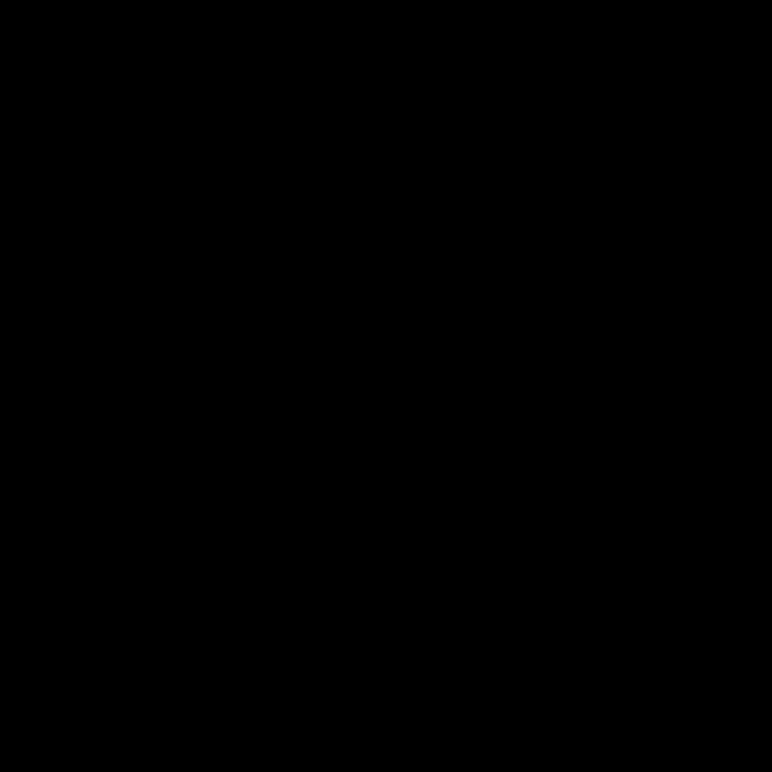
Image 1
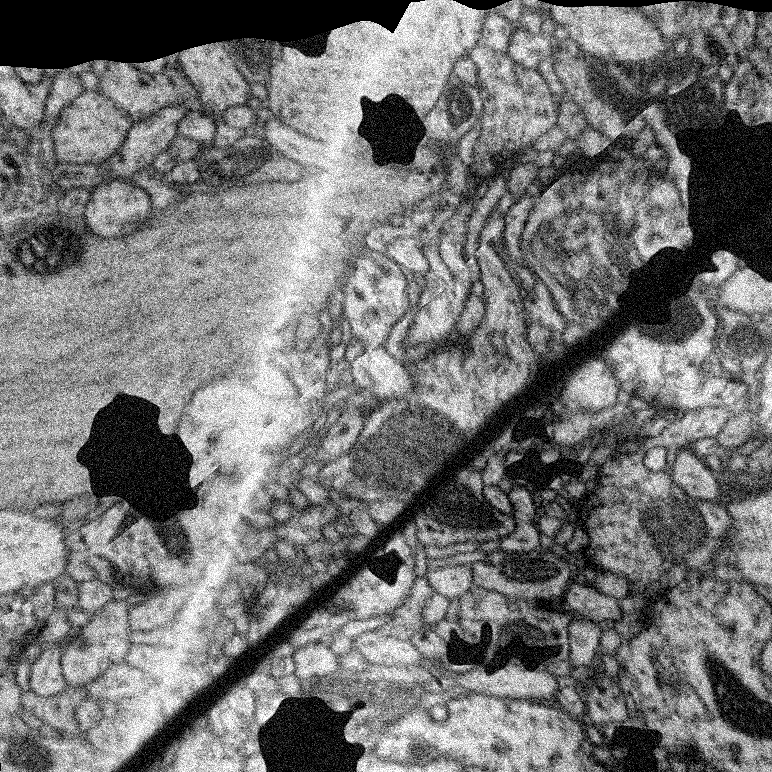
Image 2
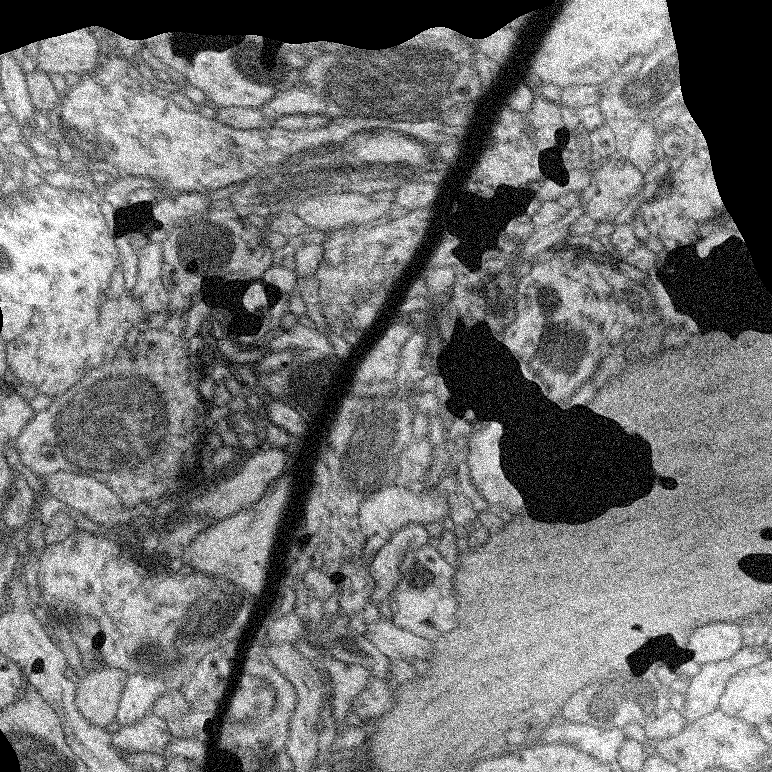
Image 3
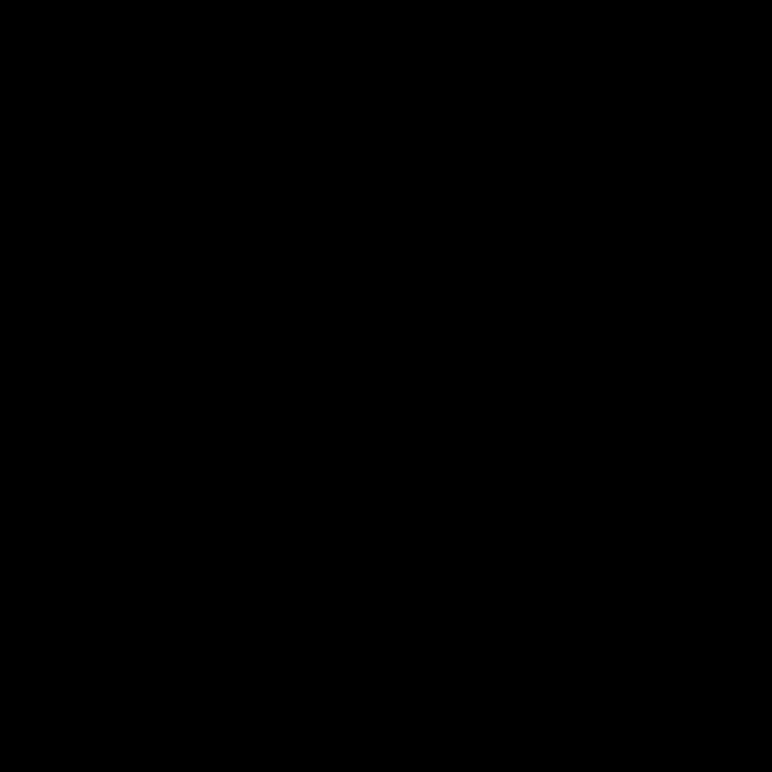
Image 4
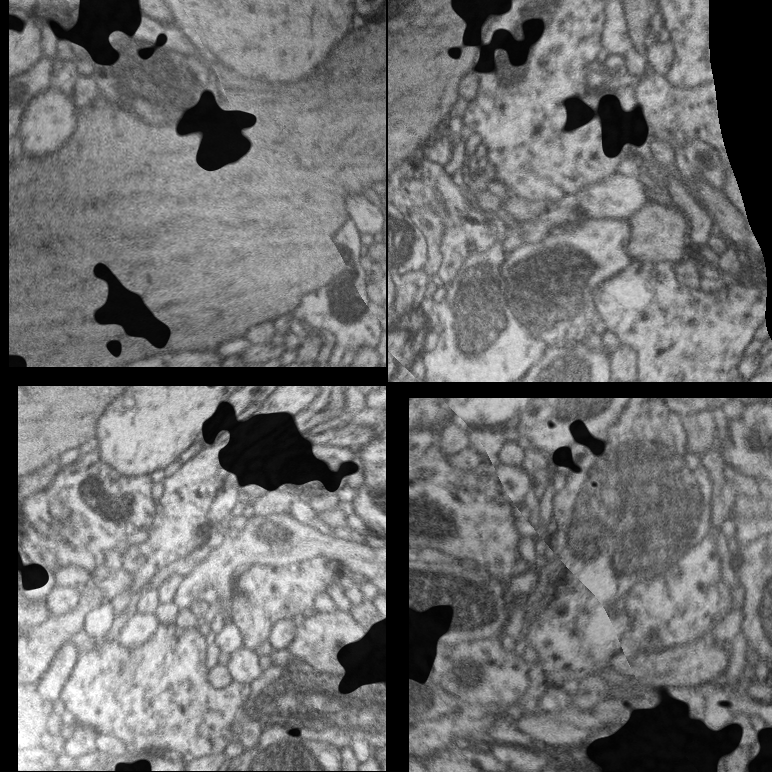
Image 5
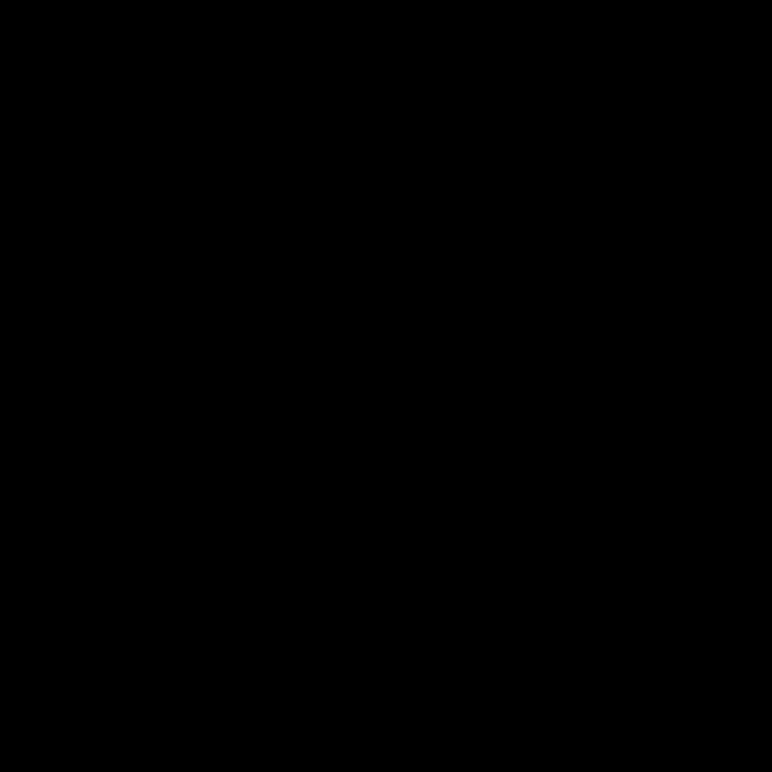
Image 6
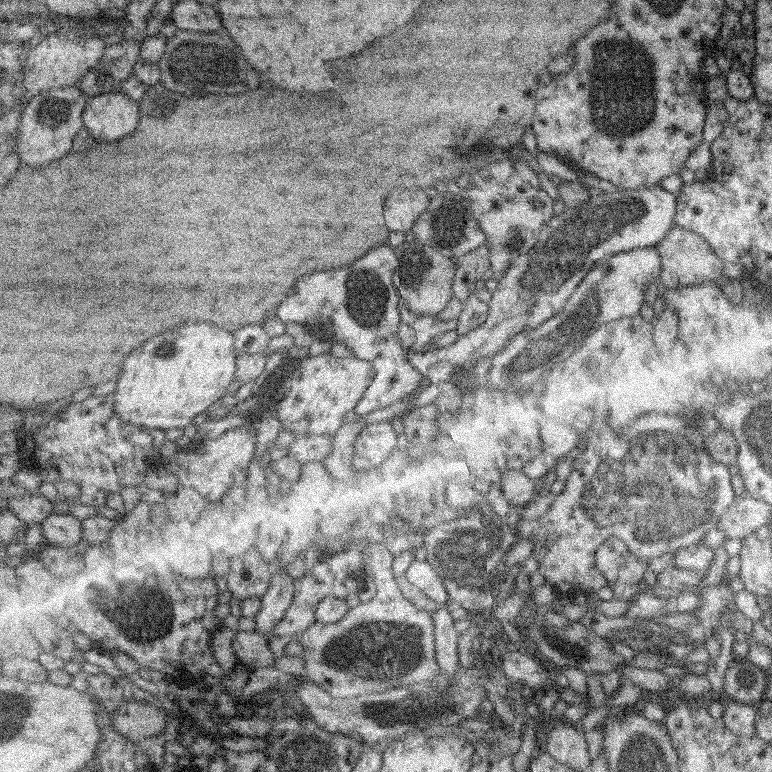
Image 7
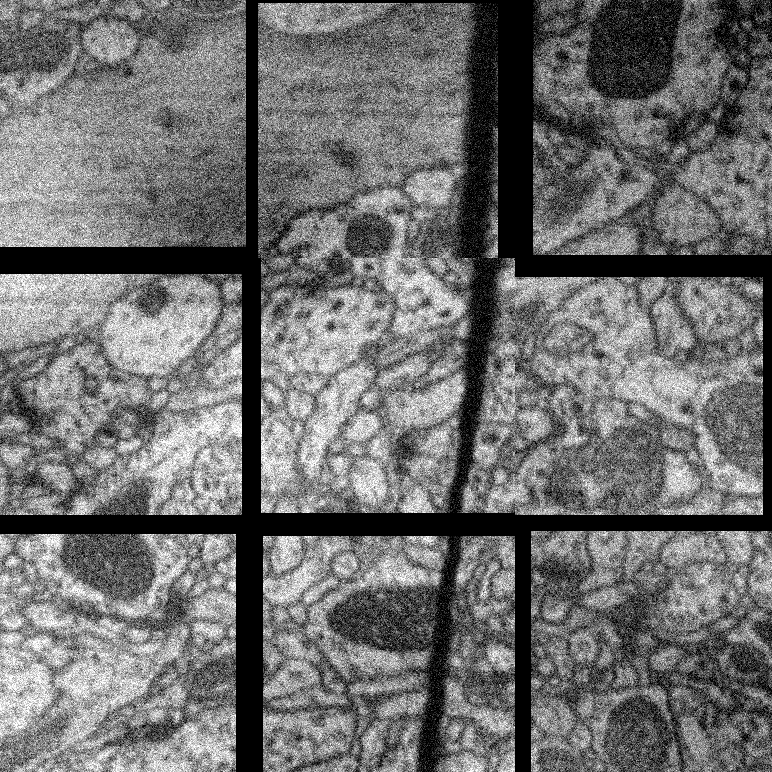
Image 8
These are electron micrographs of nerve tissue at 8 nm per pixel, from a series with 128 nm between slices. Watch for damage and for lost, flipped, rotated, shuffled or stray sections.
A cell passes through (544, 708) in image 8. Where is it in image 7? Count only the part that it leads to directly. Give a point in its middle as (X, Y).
(568, 744)

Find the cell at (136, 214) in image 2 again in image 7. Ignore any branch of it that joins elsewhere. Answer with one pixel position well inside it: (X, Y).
(110, 117)

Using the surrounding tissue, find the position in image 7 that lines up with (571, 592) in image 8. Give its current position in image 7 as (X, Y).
(580, 611)

